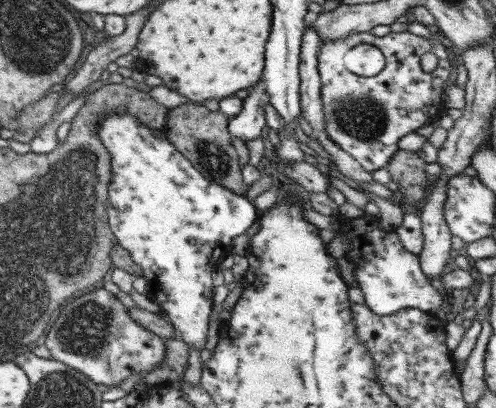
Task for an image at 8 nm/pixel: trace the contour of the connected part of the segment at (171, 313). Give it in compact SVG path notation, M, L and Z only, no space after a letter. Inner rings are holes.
M110 113L110 115L106 115L106 117L100 121L100 125L96 125L96 135L102 140L102 144L108 148L108 152L110 152L111 181L108 187L107 212L111 232L116 236L117 243L130 252L130 256L132 256L132 259L138 265L140 275L143 275L148 282L148 297L161 306L164 315L178 331L180 338L183 339L189 347L204 349L215 290L212 284L212 273L219 268L220 259L232 252L232 239L238 237L238 235L242 235L242 233L246 233L247 229L255 223L256 209L254 204L250 199L247 199L246 196L239 196L233 191L230 191L230 189L222 187L222 185L208 181L208 179L192 165L191 161L186 159L186 157L168 141L166 135L164 135L164 137L157 136L155 130L150 129L148 125L142 125L142 123L140 123L138 119L132 117L132 115L126 115L126 113Z

